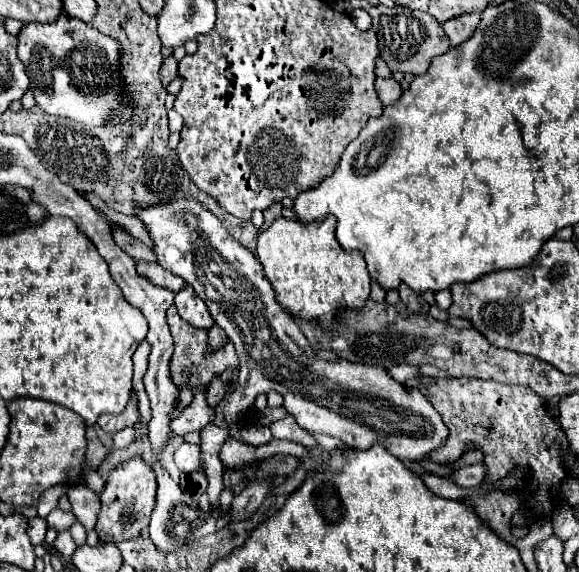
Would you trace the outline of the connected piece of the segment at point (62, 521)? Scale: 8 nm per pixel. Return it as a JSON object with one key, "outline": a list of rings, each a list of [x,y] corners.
{"outline":[[[56,507],[48,517],[48,527],[56,529],[56,531],[64,531],[64,529],[70,529],[70,525],[76,521],[76,517],[70,513],[70,511],[62,511],[60,507]]]}

